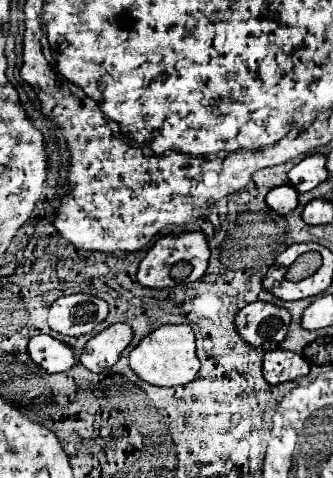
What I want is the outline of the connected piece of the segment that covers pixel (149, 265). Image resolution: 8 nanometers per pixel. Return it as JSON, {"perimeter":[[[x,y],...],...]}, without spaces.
{"perimeter":[[[186,231],[180,235],[164,235],[160,237],[148,251],[148,255],[142,259],[140,267],[138,267],[138,281],[144,287],[154,287],[154,289],[162,289],[162,287],[174,287],[176,281],[170,277],[170,269],[174,263],[186,259],[192,263],[192,273],[188,275],[186,283],[192,283],[196,279],[200,279],[208,267],[208,257],[210,257],[210,245],[208,245],[208,237],[202,231]]]}

